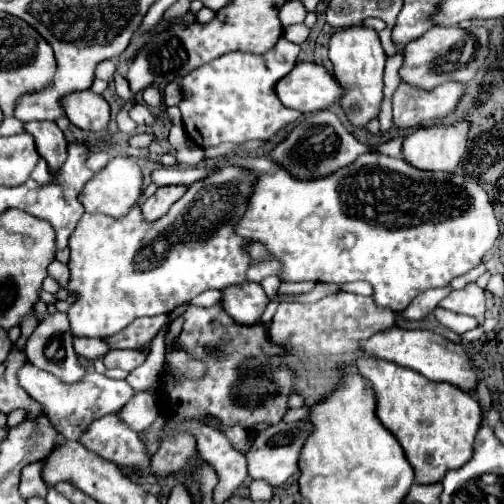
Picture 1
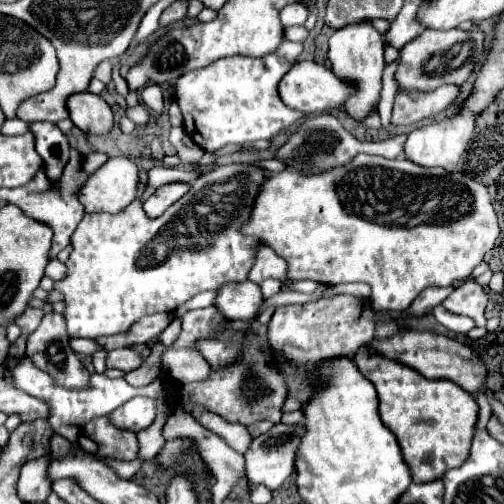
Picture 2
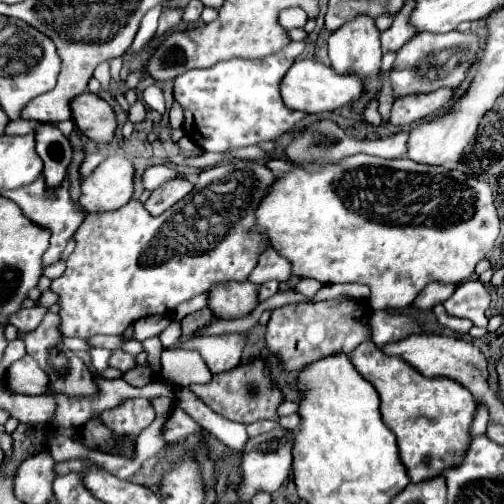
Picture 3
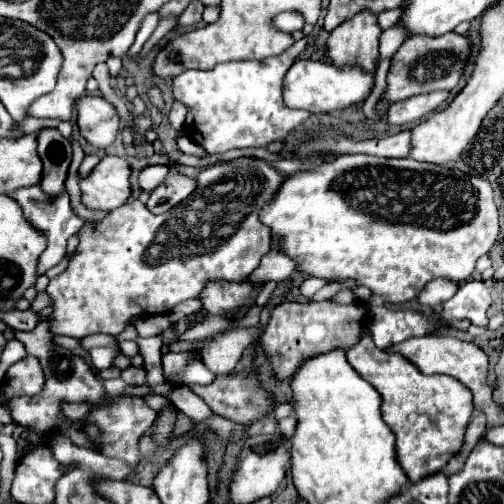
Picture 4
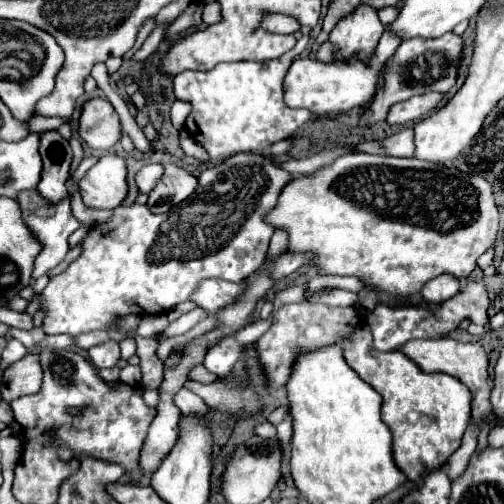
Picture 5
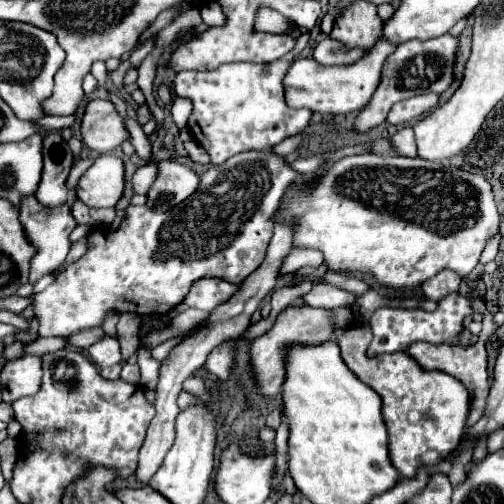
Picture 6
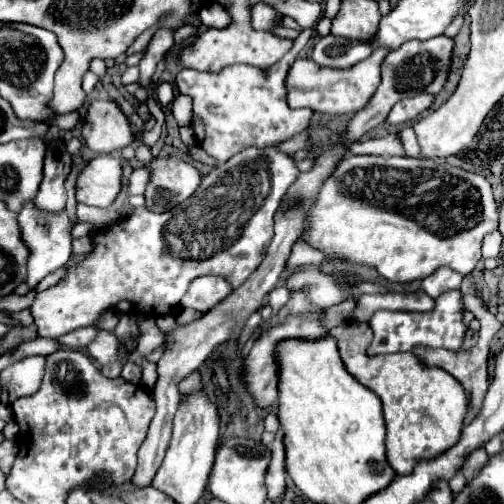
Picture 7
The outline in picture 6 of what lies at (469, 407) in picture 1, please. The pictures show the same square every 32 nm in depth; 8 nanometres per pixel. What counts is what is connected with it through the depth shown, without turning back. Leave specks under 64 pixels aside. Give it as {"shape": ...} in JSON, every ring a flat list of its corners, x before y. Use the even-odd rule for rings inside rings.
{"shape":[[368,324,336,328,336,340,346,366,382,398,390,462,402,476,414,476,418,466,438,462,460,444,468,414,468,390,456,378,440,370,420,368,406,352,368,358,366,350,372,340]]}

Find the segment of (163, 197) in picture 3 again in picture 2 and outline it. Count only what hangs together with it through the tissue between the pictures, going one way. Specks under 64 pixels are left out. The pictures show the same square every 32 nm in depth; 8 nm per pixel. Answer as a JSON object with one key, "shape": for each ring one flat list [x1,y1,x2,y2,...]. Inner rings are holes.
{"shape":[[172,182,172,184,160,186,160,188,144,202,144,210,148,212,150,218,156,218,156,216,160,216,164,210,168,210,174,202,178,202,188,190,190,190,190,184,184,184,184,182]]}

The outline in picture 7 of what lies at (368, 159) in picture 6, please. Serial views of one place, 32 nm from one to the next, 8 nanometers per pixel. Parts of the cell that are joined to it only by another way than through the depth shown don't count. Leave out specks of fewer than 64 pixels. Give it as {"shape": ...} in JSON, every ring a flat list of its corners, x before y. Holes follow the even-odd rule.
{"shape":[[350,156,350,158,344,158,336,166,334,174,326,180,326,184,322,186,322,190,320,190,320,194,316,198,316,204,310,208,310,212,306,216,306,222,310,224,308,226,308,242,314,248,318,248,318,250,322,250,326,254,338,256,338,258,346,258,346,260,352,260,352,262,358,262,358,264,374,266,378,270,378,274,384,276,390,282,412,282,412,280,422,280,422,278,430,276,440,266,450,266,452,270,456,270,456,272,460,272,464,276,470,276,481,259,482,238,488,232,498,228,498,214,496,214,496,202,494,202,494,196,492,196,492,188,488,184,488,180,484,176,480,176,480,174,472,174,472,172,466,172,466,170,450,166,450,164,438,164,436,166,436,160,428,160,428,158]]}

